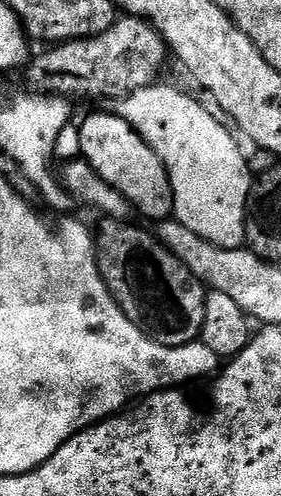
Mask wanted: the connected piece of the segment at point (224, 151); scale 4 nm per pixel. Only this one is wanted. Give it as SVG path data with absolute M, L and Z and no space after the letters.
M163 85L146 86L128 94L118 103L117 113L149 143L153 152L157 152L157 156L165 164L167 175L171 178L175 197L173 214L177 221L185 224L189 232L197 232L197 236L209 240L223 250L240 249L247 237L247 197L251 191L253 173L251 174L238 144L235 143L236 135L231 135L197 99Z

